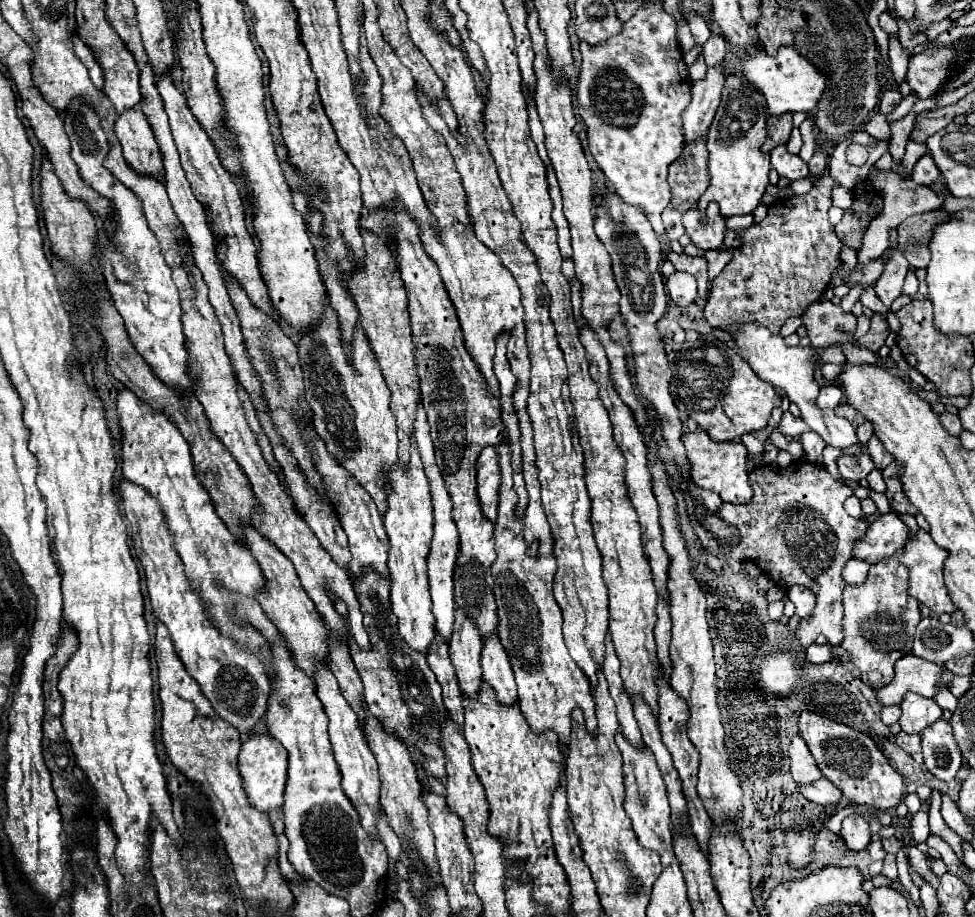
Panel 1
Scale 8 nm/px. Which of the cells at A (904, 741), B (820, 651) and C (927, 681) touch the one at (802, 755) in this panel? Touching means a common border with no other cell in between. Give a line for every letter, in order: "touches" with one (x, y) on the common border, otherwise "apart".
A: apart
B: apart
C: apart

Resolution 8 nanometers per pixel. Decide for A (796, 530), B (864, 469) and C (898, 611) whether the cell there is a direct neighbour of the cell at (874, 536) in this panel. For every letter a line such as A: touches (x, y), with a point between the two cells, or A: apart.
A: touches (860, 539)
B: apart
C: touches (887, 556)

